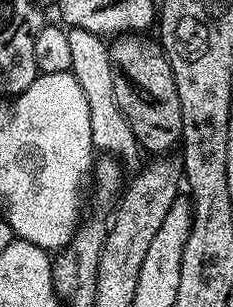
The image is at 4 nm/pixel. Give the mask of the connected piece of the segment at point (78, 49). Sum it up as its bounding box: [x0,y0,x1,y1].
[67,28,141,169]

